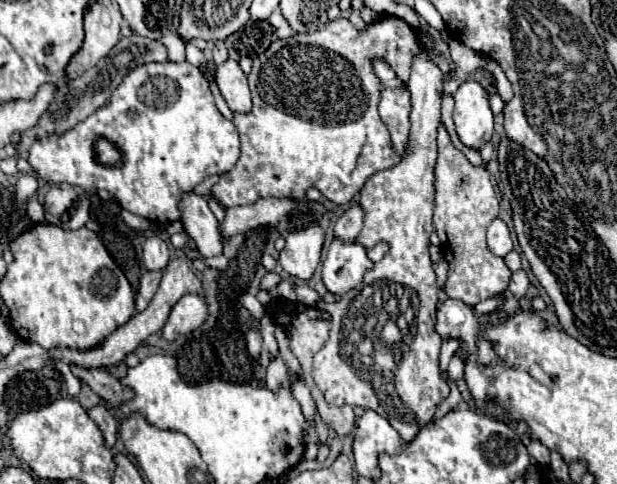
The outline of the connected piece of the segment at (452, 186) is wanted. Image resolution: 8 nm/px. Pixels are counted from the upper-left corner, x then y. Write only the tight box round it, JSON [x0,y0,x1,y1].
[434,123,512,305]

